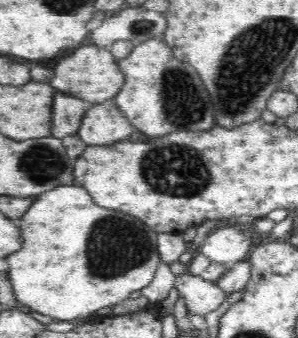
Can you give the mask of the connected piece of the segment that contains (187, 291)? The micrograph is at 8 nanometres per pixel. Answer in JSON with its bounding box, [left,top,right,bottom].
[176,273,229,316]

